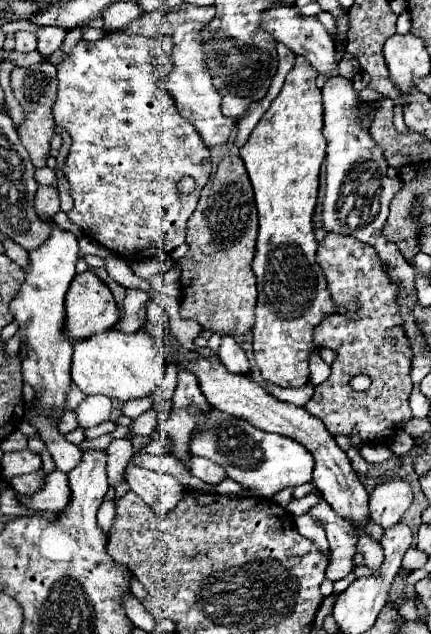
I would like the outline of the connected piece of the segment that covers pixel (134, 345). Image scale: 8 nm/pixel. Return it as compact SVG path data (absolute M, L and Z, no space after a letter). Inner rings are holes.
M144 328L126 334L120 330L98 332L90 338L74 342L72 380L84 394L104 394L128 402L148 396L156 390L156 382L164 376L164 360L158 354L156 340Z

